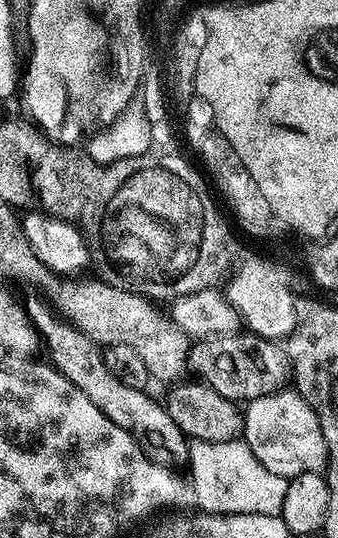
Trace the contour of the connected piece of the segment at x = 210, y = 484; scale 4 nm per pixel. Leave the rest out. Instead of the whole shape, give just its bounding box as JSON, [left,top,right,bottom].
[189,438,288,515]

